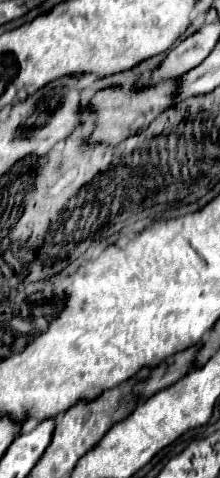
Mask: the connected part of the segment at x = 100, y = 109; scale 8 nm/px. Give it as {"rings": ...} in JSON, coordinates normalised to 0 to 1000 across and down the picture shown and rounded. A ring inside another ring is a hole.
{"rings":[[[768,167],[705,184],[641,184],[641,188],[586,188],[586,192],[568,192],[550,184],[495,184],[495,188],[441,192],[395,218],[395,226],[414,234],[432,234],[432,272],[386,289],[386,301],[523,305],[523,301],[577,293],[586,285],[650,276],[686,251],[705,251],[741,230],[759,230],[777,222],[795,184],[805,184],[805,167]]]}

